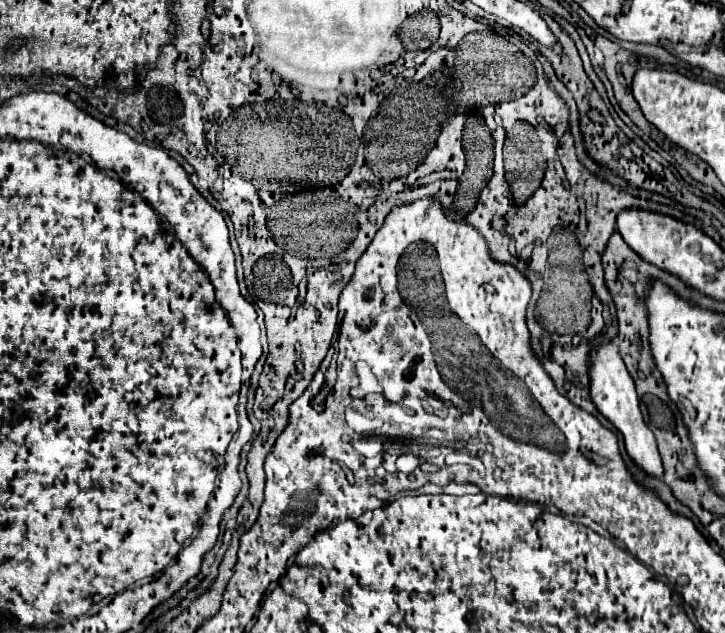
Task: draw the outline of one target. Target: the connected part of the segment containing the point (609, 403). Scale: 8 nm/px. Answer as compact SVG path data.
M601 344L601 346L597 346L597 352L593 352L593 356L591 356L591 400L595 402L597 410L607 420L611 420L615 424L615 428L623 434L627 452L633 458L633 462L637 466L641 466L649 476L661 478L663 466L661 466L661 458L657 452L655 436L643 422L643 414L639 410L639 398L635 392L633 378L629 376L625 362L621 360L615 344Z

